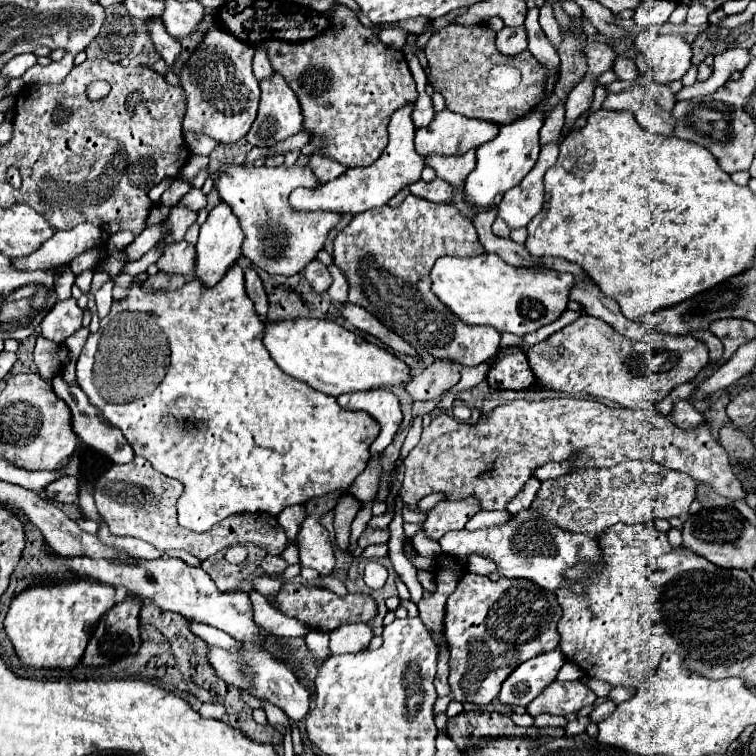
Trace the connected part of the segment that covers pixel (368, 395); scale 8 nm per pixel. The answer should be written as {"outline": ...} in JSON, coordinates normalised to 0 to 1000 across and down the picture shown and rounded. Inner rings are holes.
{"outline":[[[501,513],[501,516],[462,519],[462,521],[451,521],[446,532],[459,542],[480,542],[504,561],[504,571],[491,587],[491,601],[507,598],[520,585],[520,577],[533,556],[533,548],[525,524],[517,516]]]}

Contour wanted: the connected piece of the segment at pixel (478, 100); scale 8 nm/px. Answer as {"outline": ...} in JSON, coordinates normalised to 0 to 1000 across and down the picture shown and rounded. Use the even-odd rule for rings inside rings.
{"outline":[[[589,34],[567,50],[562,61],[562,74],[567,85],[565,111],[573,114],[575,122],[583,122],[589,130],[589,143],[618,156],[647,159],[652,164],[679,161],[689,151],[705,146],[705,140],[718,135],[718,116],[721,116],[721,90],[700,71],[700,66],[689,69],[687,74],[668,77],[655,63],[655,42],[644,34]],[[657,85],[676,85],[689,95],[689,111],[679,122],[657,122],[649,119],[644,111],[647,93]]]}

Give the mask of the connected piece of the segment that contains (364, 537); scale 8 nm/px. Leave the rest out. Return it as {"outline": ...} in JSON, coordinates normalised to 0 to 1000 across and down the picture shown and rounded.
{"outline":[[[483,698],[480,701],[480,706],[478,706],[478,712],[475,712],[475,722],[478,725],[483,725],[483,722],[488,722],[492,720],[512,720],[515,716],[515,701],[512,698],[507,698],[507,701],[501,701],[501,698]]]}

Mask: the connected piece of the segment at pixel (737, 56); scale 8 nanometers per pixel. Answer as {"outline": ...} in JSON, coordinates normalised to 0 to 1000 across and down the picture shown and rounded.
{"outline":[[[983,63],[959,66],[956,71],[946,74],[946,93],[943,93],[940,103],[933,106],[933,108],[919,108],[917,114],[906,114],[896,124],[896,132],[914,132],[919,127],[943,124],[948,116],[954,116],[967,103],[967,98],[972,93],[983,93],[991,82],[993,82],[991,66],[983,66]]]}

